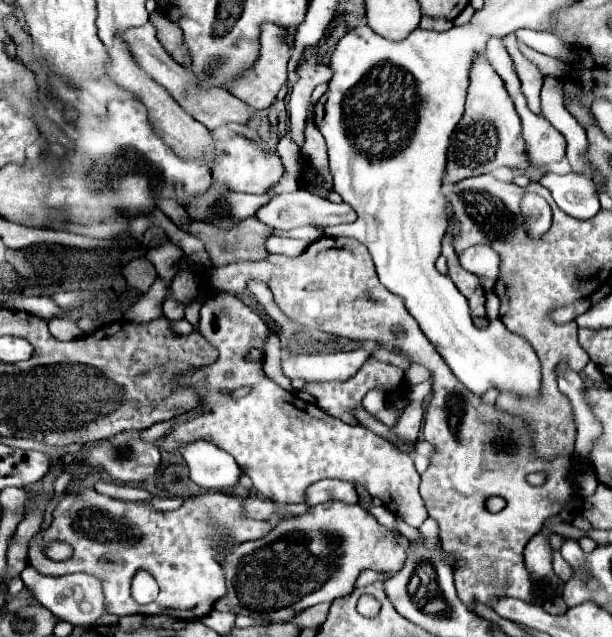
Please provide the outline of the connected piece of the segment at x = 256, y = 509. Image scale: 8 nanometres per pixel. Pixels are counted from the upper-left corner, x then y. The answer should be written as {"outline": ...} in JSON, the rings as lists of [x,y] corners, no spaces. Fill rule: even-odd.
{"outline":[[[259,497],[247,499],[247,503],[243,505],[243,509],[245,509],[245,515],[253,517],[253,519],[267,519],[273,513],[273,507],[267,501],[259,499]]]}

